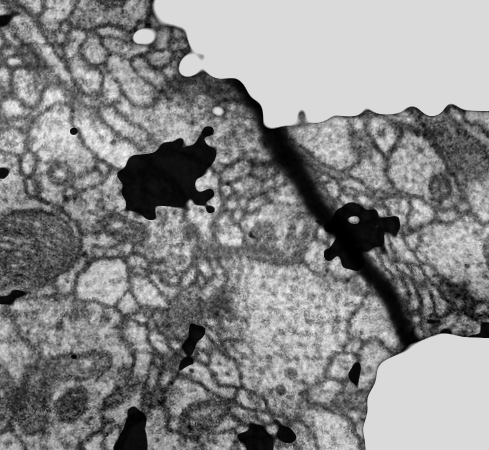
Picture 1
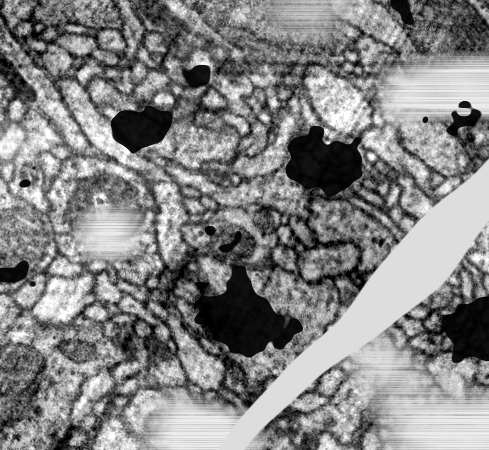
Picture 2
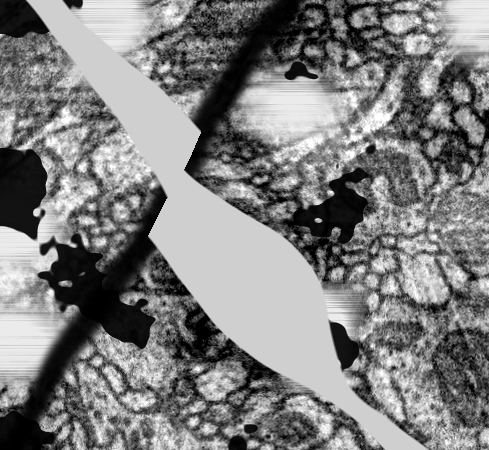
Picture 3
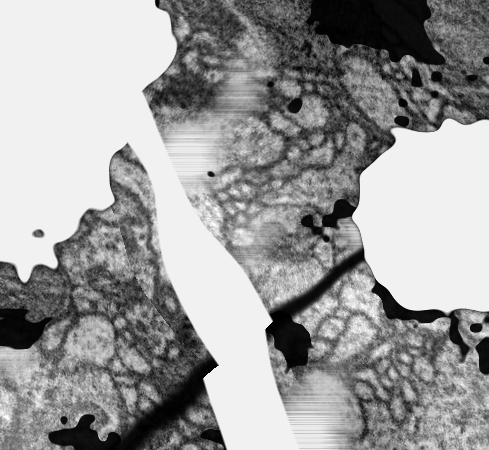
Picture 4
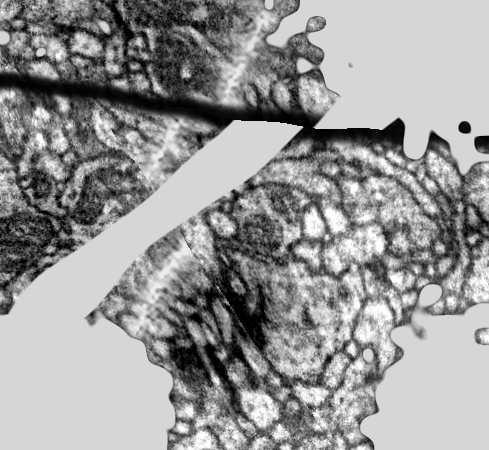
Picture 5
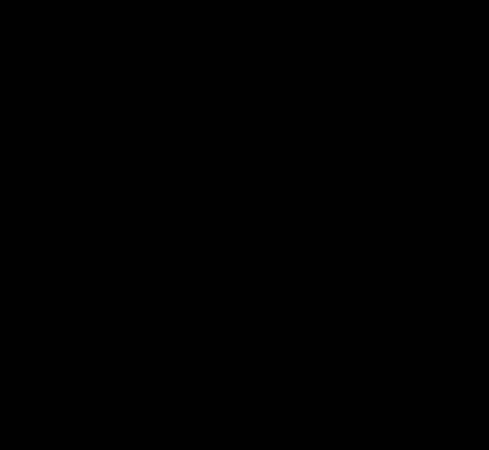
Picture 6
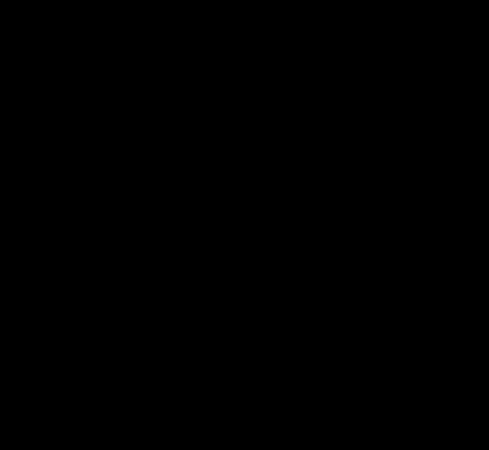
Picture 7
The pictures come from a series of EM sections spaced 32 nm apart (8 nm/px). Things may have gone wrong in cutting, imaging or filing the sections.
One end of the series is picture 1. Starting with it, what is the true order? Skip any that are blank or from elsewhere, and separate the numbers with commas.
1, 4, 2, 3, 5

